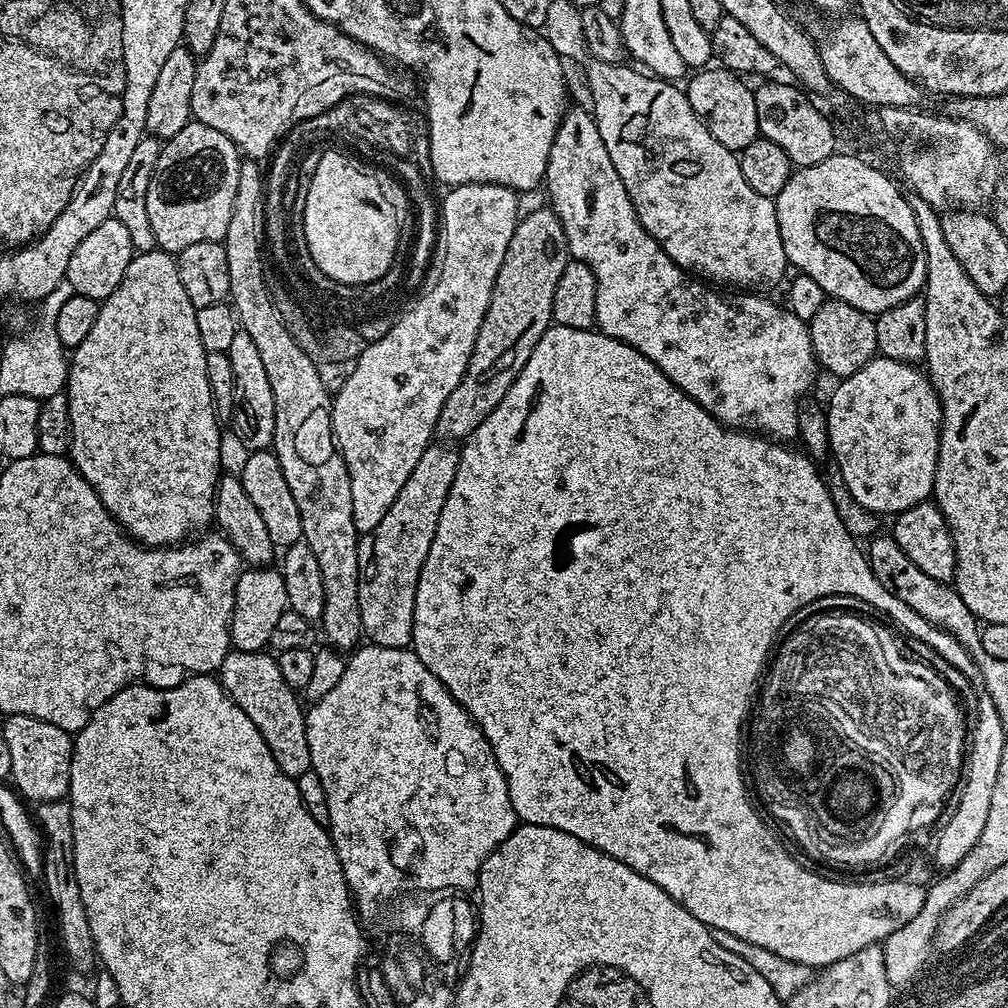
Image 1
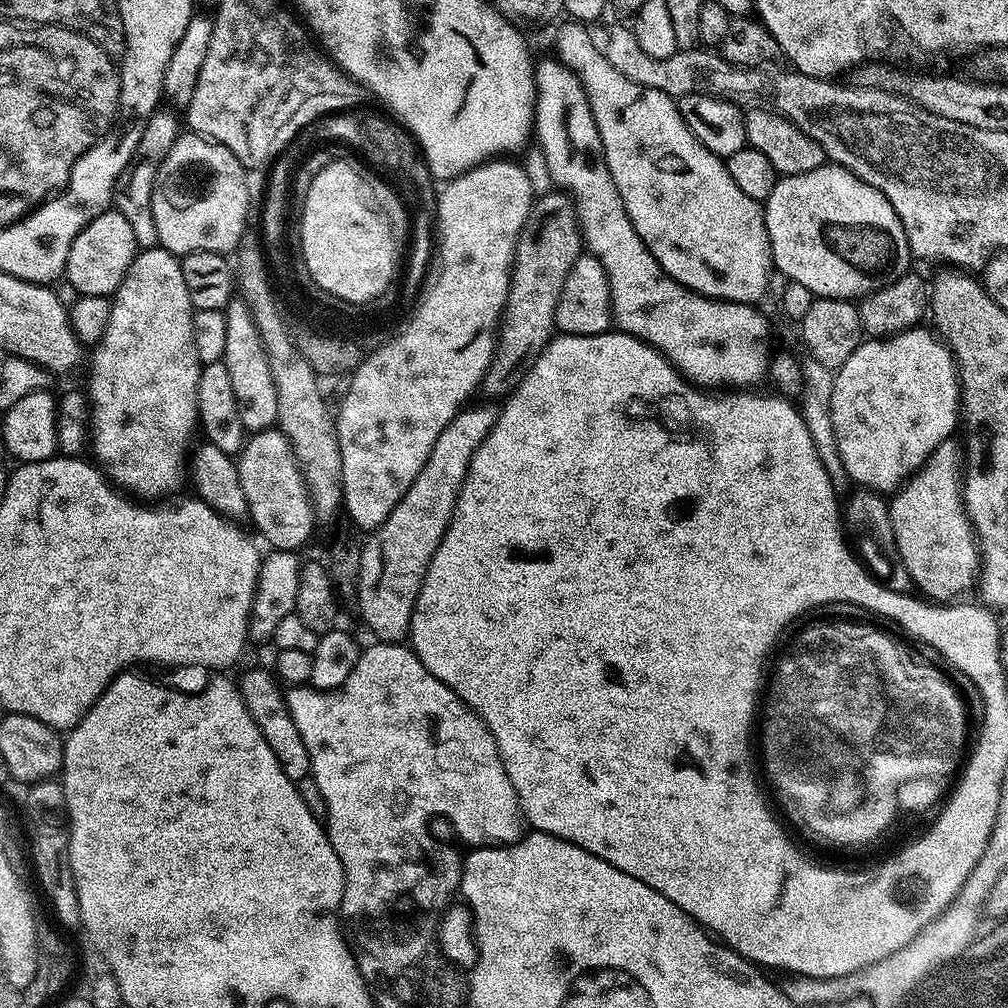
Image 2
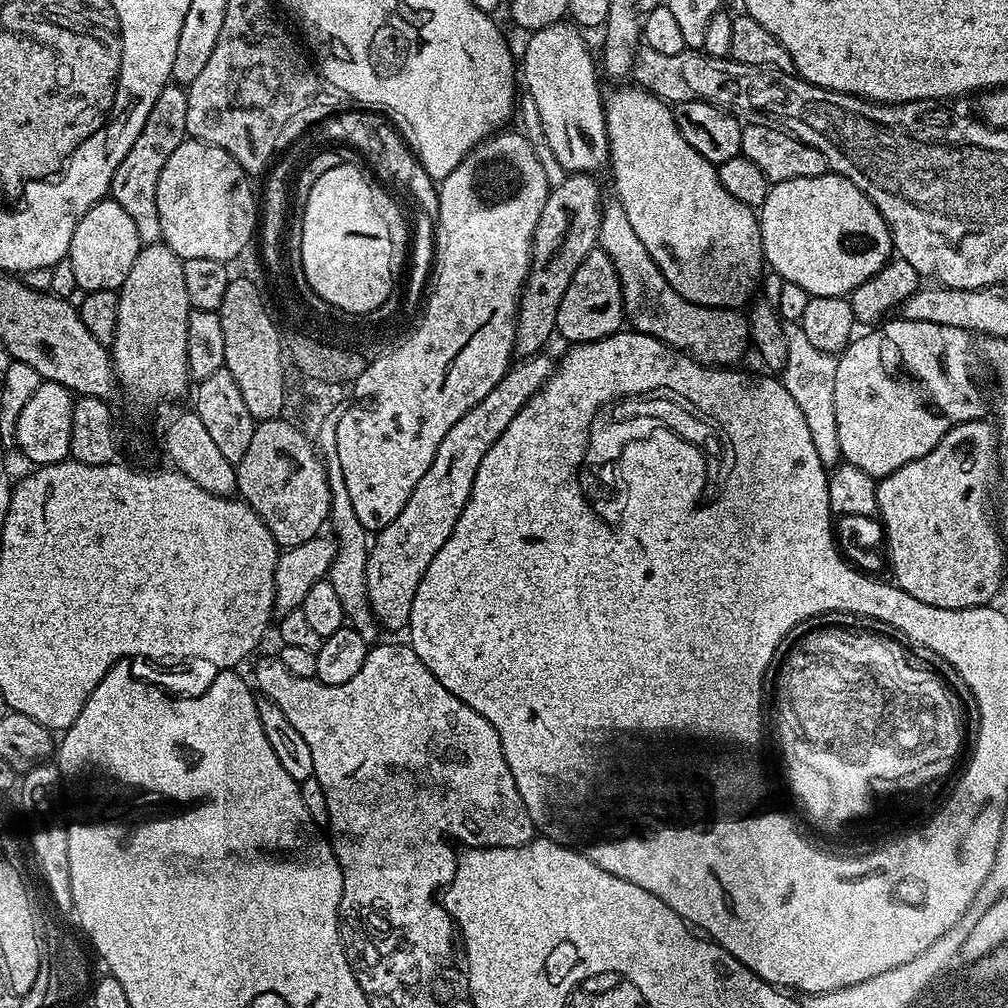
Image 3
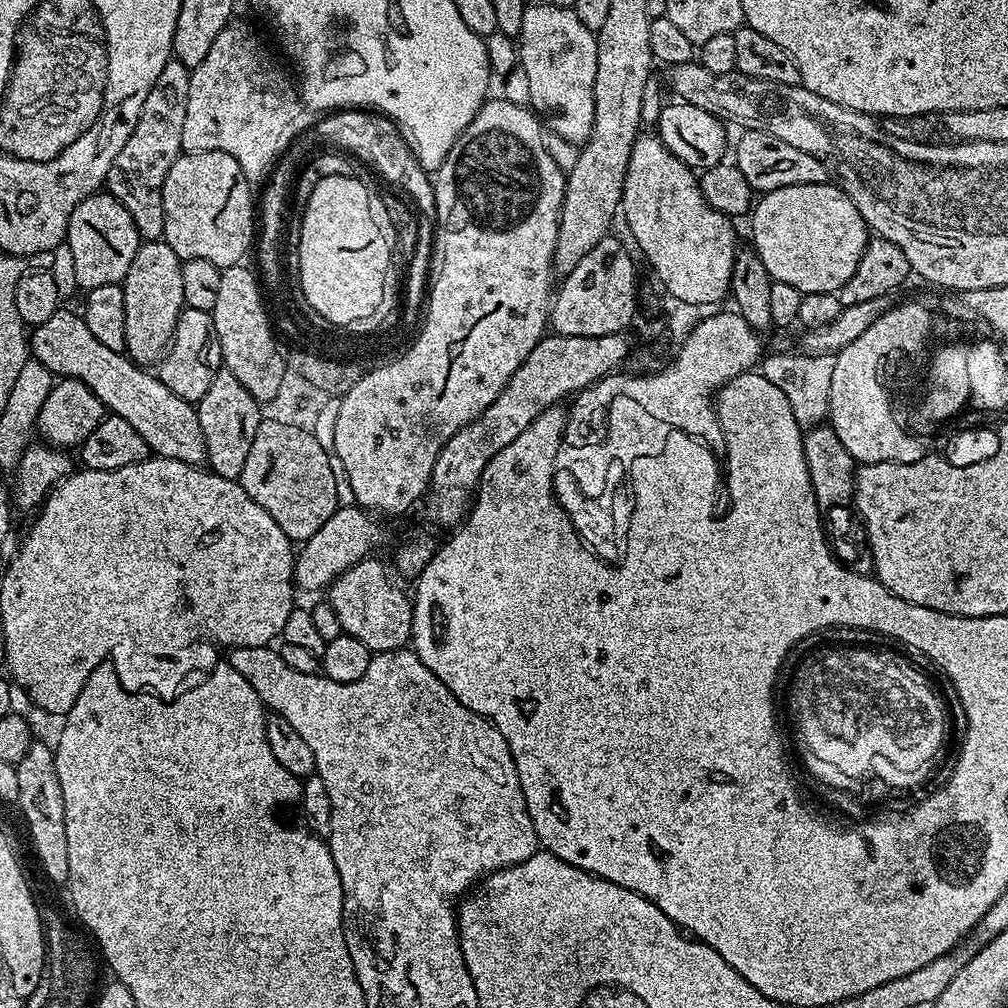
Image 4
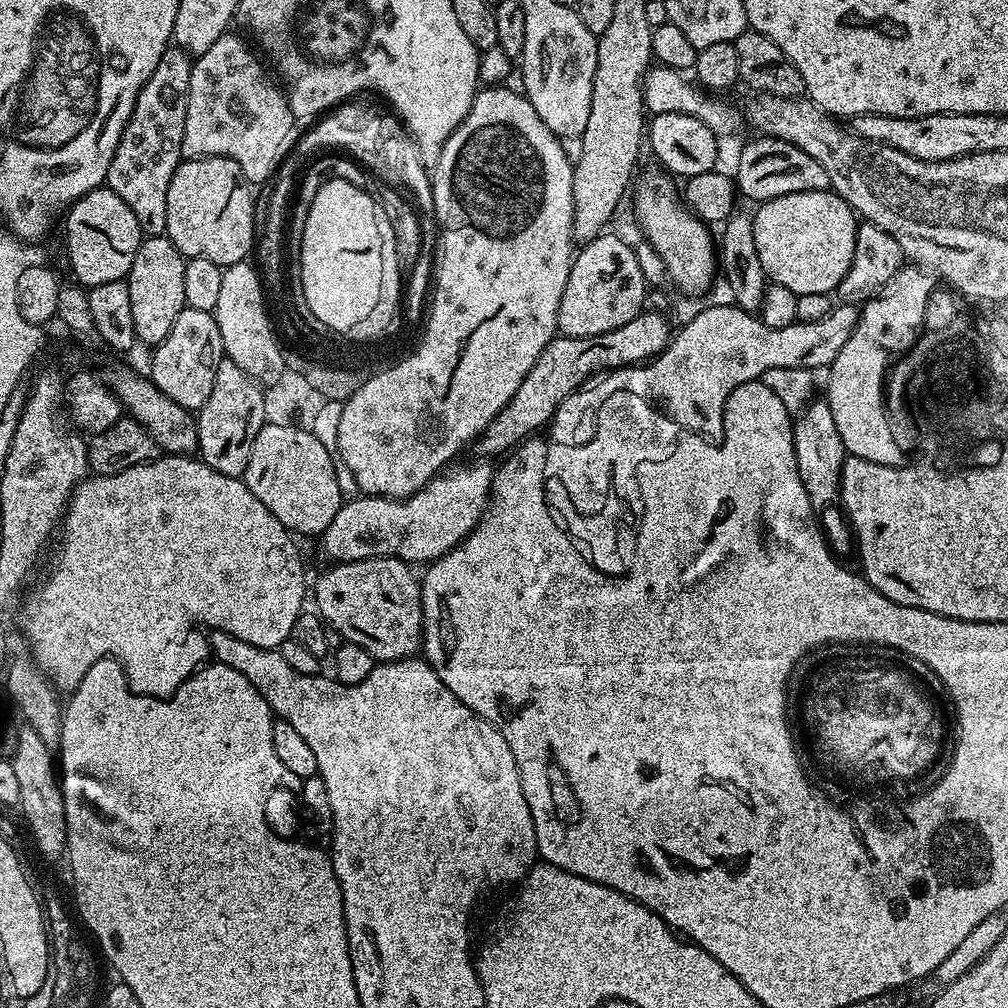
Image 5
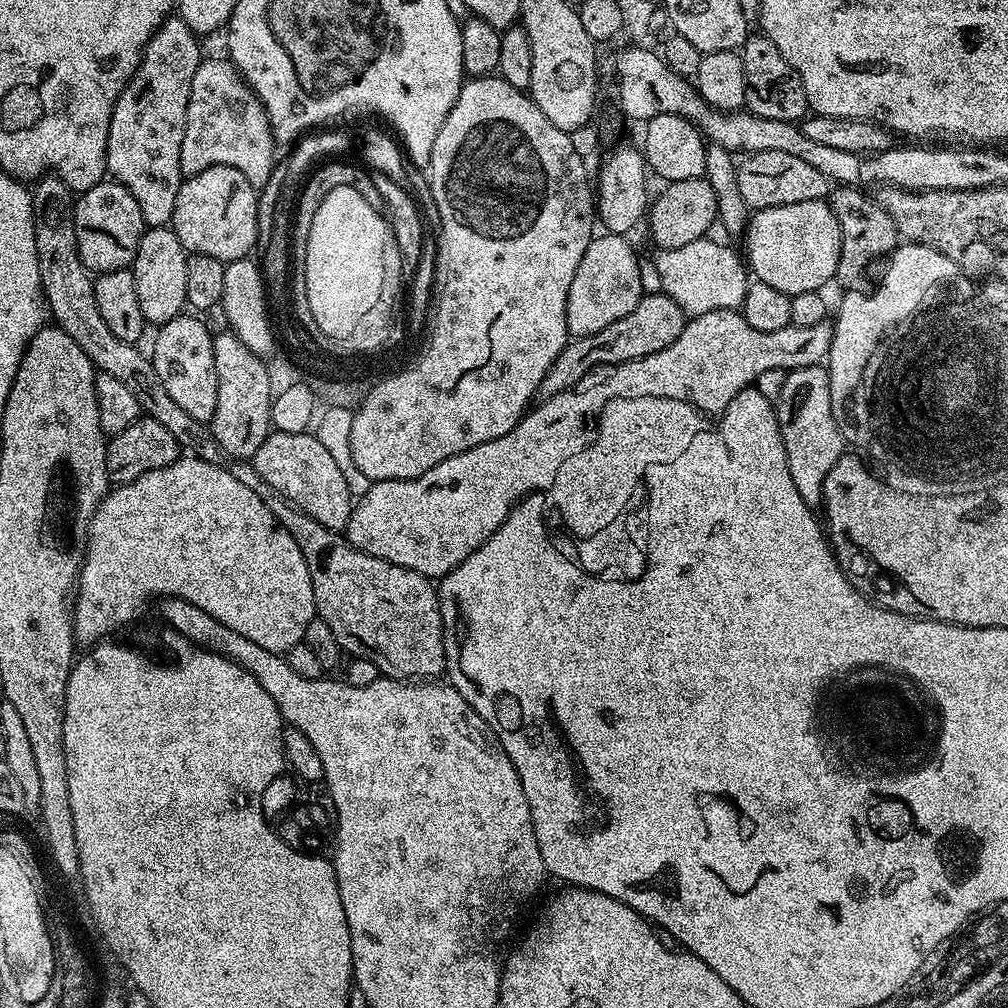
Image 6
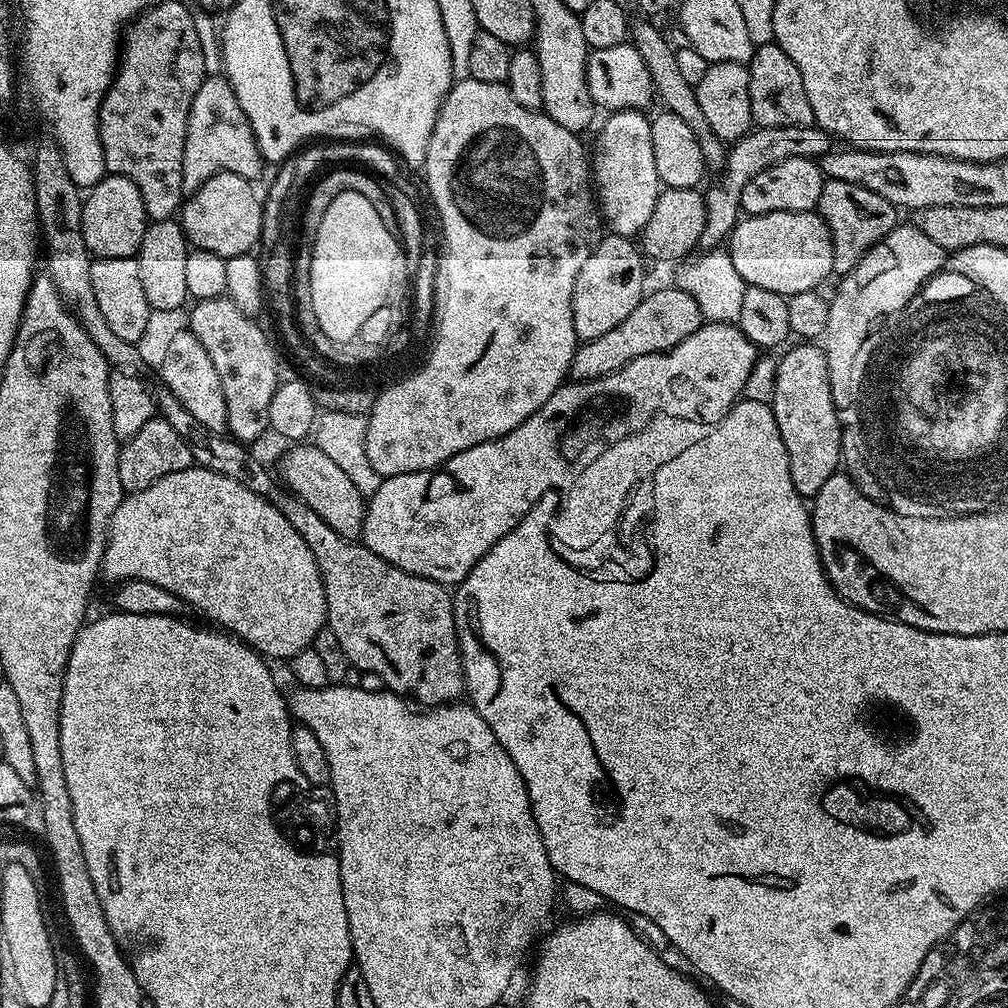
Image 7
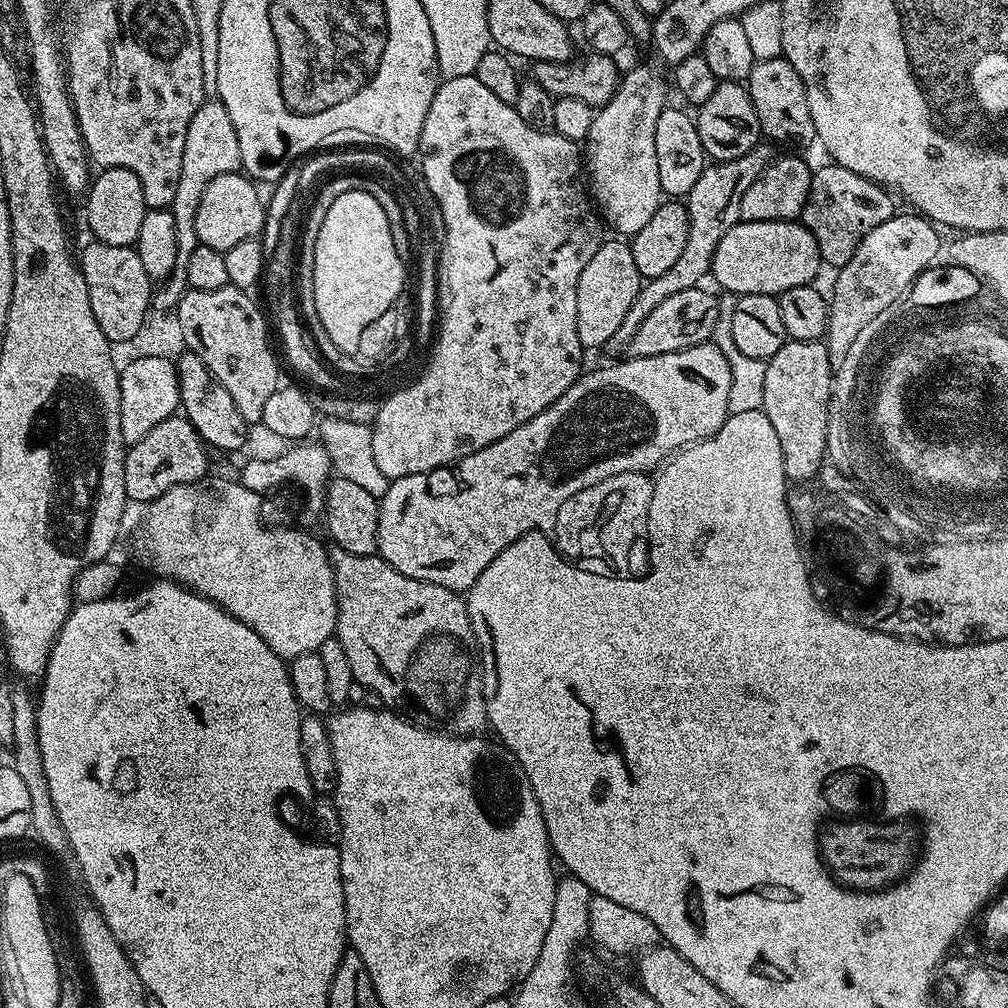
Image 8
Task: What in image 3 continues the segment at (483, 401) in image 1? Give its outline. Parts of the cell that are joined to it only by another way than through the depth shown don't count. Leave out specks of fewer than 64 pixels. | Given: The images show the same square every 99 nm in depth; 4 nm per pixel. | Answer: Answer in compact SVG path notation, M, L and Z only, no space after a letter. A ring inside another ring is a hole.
M578 172L565 175L549 191L546 206L542 206L542 214L538 218L538 226L534 226L532 235L532 261L528 267L528 280L524 290L520 293L520 307L516 310L516 347L517 357L535 356L545 351L544 343L556 332L558 306L562 302L562 294L566 294L566 286L570 286L570 278L574 278L574 270L582 266L582 258L590 254L590 250L597 247L598 230L600 229L600 188L596 185L595 175Z

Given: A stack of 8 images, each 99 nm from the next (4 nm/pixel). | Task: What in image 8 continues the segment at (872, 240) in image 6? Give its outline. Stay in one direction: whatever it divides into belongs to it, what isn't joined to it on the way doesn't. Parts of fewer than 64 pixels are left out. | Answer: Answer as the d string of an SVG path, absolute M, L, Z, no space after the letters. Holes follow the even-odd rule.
M827 162L812 173L810 194L801 210L798 220L814 236L818 242L821 261L832 270L839 270L850 262L854 250L874 230L874 226L882 226L894 215L892 208L893 193L889 189L875 184L873 180L862 178L862 174L854 174L854 170L846 170L835 162Z

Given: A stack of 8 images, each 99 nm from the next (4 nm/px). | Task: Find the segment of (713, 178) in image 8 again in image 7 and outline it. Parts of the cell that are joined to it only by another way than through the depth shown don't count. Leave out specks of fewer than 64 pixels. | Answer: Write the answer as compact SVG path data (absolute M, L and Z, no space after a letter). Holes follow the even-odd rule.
M815 123L806 126L770 126L762 128L753 127L747 136L735 141L727 149L724 157L724 167L719 173L720 181L706 188L704 192L704 213L706 214L706 226L700 235L699 247L704 250L712 250L723 245L731 236L742 216L740 199L742 190L746 188L746 182L754 178L754 174L760 174L770 166L782 162L786 158L806 158L816 160L833 151L834 138L824 128L816 127Z

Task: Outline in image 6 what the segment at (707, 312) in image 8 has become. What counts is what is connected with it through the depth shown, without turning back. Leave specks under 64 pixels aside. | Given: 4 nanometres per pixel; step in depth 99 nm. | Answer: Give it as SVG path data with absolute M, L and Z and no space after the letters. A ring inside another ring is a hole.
M645 294L641 296L638 306L634 306L634 310L626 314L626 318L610 322L606 330L598 330L598 334L593 336L577 336L569 339L564 345L562 354L558 354L558 358L546 372L546 378L542 378L539 395L547 398L559 392L573 391L581 383L579 380L599 364L619 366L631 360L646 358L650 354L658 354L658 350L666 350L666 346L670 346L670 342L674 342L674 338L682 334L685 323L685 313L671 297L663 294L657 296Z

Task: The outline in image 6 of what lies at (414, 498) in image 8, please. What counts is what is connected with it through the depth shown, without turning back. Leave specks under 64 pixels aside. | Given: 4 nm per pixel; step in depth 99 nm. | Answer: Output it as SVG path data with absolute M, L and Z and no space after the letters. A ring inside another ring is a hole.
M714 309L701 316L691 317L685 323L682 334L666 346L666 350L658 350L658 354L650 354L646 358L631 360L625 364L619 365L615 369L615 379L604 385L604 401L608 397L623 394L629 396L632 392L660 392L663 395L670 395L674 392L674 384L680 388L680 392L692 390L692 398L702 398L710 402L710 406L722 406L722 413L727 412L730 402L744 388L753 387L756 379L763 371L766 370L791 370L794 368L805 368L815 364L824 364L828 359L830 342L832 341L832 324L825 322L818 326L794 326L789 324L782 330L773 332L763 332L754 330L750 322L739 311L730 309ZM573 390L541 399L535 407L521 416L520 423L515 428L502 434L502 438L482 442L457 456L446 458L438 462L438 466L426 470L426 474L413 480L373 482L368 493L359 497L352 505L346 529L348 543L374 558L394 562L394 566L409 568L429 578L446 575L466 562L466 558L470 558L470 554L474 554L474 550L478 550L478 546L482 546L482 542L486 542L486 538L490 538L494 530L498 530L498 526L506 522L508 513L520 499L527 494L551 488L554 474L558 474L558 469L562 466L561 460L582 446L580 432L584 430L586 436L590 435L594 418L586 418L586 412L580 410L580 404L590 396L592 392L583 395L579 390Z

